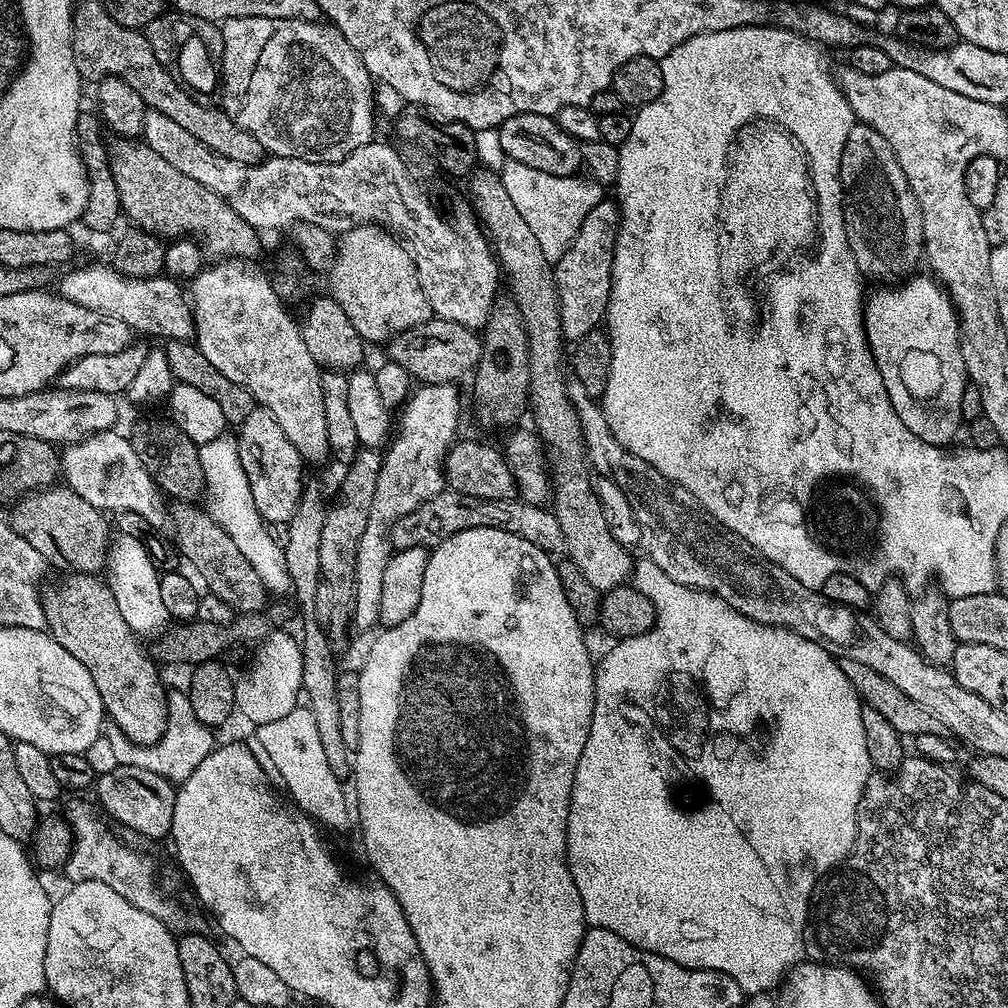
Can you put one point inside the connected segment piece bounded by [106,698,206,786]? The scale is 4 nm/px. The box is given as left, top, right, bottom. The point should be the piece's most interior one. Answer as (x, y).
(177, 755)

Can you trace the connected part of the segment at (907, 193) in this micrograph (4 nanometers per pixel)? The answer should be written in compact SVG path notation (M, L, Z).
M853 123L850 138L846 138L840 187L844 193L844 229L861 277L907 277L924 256L922 210L890 142L868 124Z

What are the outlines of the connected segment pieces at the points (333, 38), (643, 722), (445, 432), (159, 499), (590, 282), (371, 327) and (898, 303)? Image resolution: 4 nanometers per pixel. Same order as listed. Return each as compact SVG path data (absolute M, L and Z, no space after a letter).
M230 18L219 25L224 39L224 59L222 61L222 92L224 104L222 111L227 114L242 130L254 134L263 146L265 153L286 158L302 158L306 162L333 164L346 158L358 146L373 143L372 131L376 128L377 109L374 107L374 78L362 62L360 54L352 49L350 42L335 26L323 28L323 23L310 20L279 20L278 18Z
M647 558L641 559L634 568L635 587L641 589L654 602L656 611L656 625L649 632L641 636L623 637L604 657L599 657L596 664L596 705L590 722L590 734L586 738L586 746L582 746L582 758L578 758L578 766L574 770L574 786L570 798L571 810L568 811L568 865L570 874L576 883L578 894L582 898L584 907L584 919L591 927L610 930L610 934L618 934L618 938L630 942L630 946L641 948L650 954L658 954L661 960L678 962L683 968L704 968L707 972L721 972L734 982L746 994L768 994L781 987L782 981L791 973L797 964L805 959L804 955L804 927L808 925L808 907L812 904L812 893L816 885L829 875L837 866L844 863L856 842L856 815L860 799L864 793L864 787L868 777L873 775L872 759L866 746L866 730L862 730L861 699L857 696L854 686L846 678L846 674L840 669L840 660L830 654L823 643L808 640L805 636L799 636L797 632L791 632L785 628L775 628L754 622L738 610L734 610L722 598L711 596L709 592L698 592L695 588L687 588L678 582L674 582L654 561Z
M425 384L417 387L408 403L403 405L404 414L400 418L401 422L398 422L398 431L390 447L383 453L378 486L374 486L370 518L366 522L366 530L362 530L362 542L358 542L358 554L354 562L350 611L353 622L360 628L372 628L380 624L382 574L386 574L388 559L394 551L392 529L398 521L406 518L406 514L418 510L430 498L445 491L444 460L456 443L456 431L460 428L460 396L456 390L456 384Z
M119 431L101 432L99 436L87 436L77 444L69 444L59 453L60 470L67 487L86 498L90 506L105 514L133 512L140 514L149 528L163 529L170 520L170 508L156 483L150 478L142 458L134 454L134 446L127 435L119 436Z
M600 199L598 206L594 206L594 210L586 214L570 250L566 250L566 254L555 261L556 289L565 341L578 342L586 338L586 334L597 331L605 319L621 219L620 205L615 199Z
M360 224L339 237L335 260L326 276L327 291L346 310L346 318L369 345L387 345L397 336L429 323L434 316L420 289L414 256L399 242L395 235L376 224Z
M916 275L900 290L880 288L867 297L864 334L898 418L911 425L916 416L914 431L922 442L948 446L962 428L962 394L970 384L960 345L960 317L939 280Z

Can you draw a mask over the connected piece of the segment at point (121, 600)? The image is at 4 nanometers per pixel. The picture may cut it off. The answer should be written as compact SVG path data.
M120 536L117 541L117 544L115 541L108 549L106 572L112 577L107 577L106 583L114 594L114 602L118 602L118 611L122 613L122 618L126 618L126 626L130 626L137 637L152 636L160 631L163 633L169 627L170 617L158 586L160 572L152 565L147 550L137 540Z

